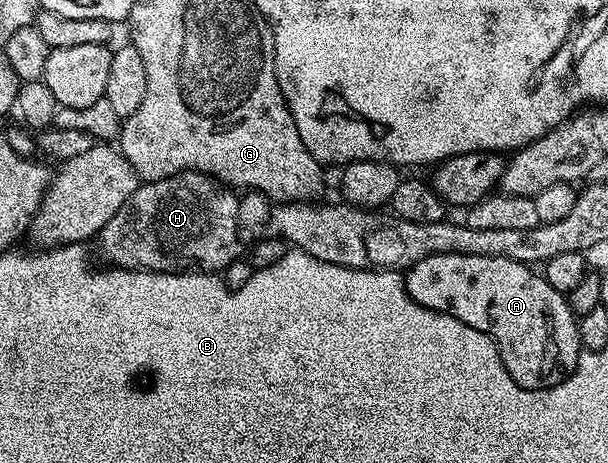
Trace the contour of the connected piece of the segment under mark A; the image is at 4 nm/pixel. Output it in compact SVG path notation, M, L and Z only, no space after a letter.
M434 254L425 256L405 274L407 294L418 306L426 310L436 310L448 314L477 332L490 334L494 340L504 368L521 388L526 390L548 390L550 386L561 384L575 371L581 353L579 323L577 315L571 311L566 297L554 290L543 279L542 273L535 274L530 265L514 262L508 258L493 256L473 256L472 254Z

